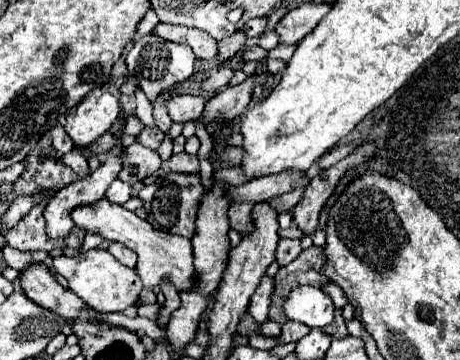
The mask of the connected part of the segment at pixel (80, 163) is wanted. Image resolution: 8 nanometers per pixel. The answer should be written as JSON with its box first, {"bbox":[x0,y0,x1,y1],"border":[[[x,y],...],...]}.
{"bbox":[61,151,89,179],"border":[[[69,151],[69,153],[61,155],[61,163],[63,163],[63,165],[67,165],[67,167],[71,167],[71,169],[81,177],[81,179],[89,175],[87,159],[85,159],[81,153],[77,153],[77,151]]]}

